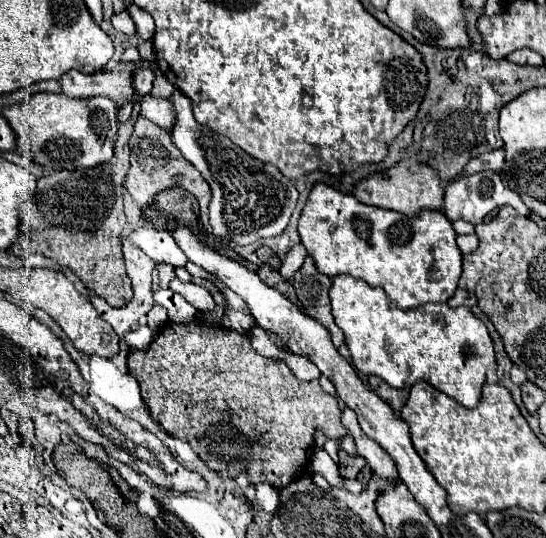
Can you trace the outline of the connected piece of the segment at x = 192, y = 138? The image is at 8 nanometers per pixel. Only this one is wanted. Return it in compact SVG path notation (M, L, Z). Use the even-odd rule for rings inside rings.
M178 89L170 99L174 101L174 109L178 113L172 129L172 141L210 185L212 199L208 205L208 215L212 233L220 239L232 241L234 245L250 245L260 239L280 235L286 229L298 201L294 181L284 177L274 165L266 165L250 157L240 147L236 153L234 143L228 137L198 125L192 115L192 101Z

